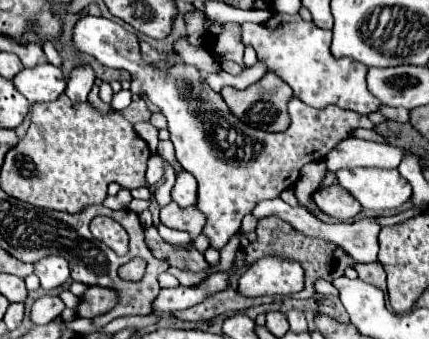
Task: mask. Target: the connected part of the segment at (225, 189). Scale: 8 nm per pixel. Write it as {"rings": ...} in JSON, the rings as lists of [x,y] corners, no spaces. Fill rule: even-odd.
{"rings":[[[83,16],[73,30],[73,40],[81,52],[95,56],[101,64],[115,70],[125,70],[131,76],[131,93],[145,96],[163,112],[163,116],[167,118],[167,130],[171,134],[171,142],[175,146],[175,156],[179,164],[187,172],[191,172],[199,182],[197,208],[207,216],[203,234],[209,236],[211,246],[217,250],[221,250],[229,242],[229,238],[237,234],[243,216],[249,214],[257,202],[265,198],[277,198],[283,190],[291,188],[297,182],[299,172],[305,164],[325,160],[325,156],[339,142],[351,138],[357,128],[375,128],[375,124],[367,116],[361,116],[357,112],[347,112],[335,106],[317,110],[303,104],[299,98],[291,98],[291,126],[285,132],[251,132],[251,136],[263,136],[263,152],[259,152],[259,156],[255,156],[251,164],[219,160],[219,156],[211,152],[211,142],[206,139],[200,117],[216,110],[238,133],[247,127],[247,124],[231,113],[220,93],[216,93],[205,84],[205,76],[198,69],[187,64],[175,64],[167,72],[163,72],[159,66],[147,64],[141,58],[137,34],[107,18]],[[202,105],[206,105],[207,108],[204,113],[199,109]]]}

